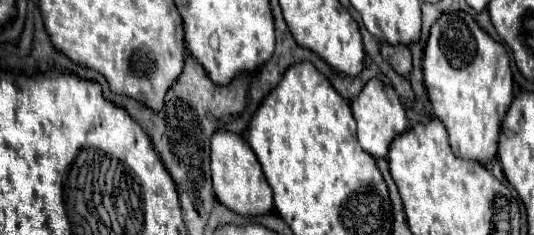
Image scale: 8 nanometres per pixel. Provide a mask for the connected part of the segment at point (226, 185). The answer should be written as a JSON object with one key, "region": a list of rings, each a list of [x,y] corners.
{"region":[[[220,131],[212,135],[212,183],[222,205],[238,215],[266,215],[272,211],[272,187],[268,185],[262,167],[242,135]]]}

